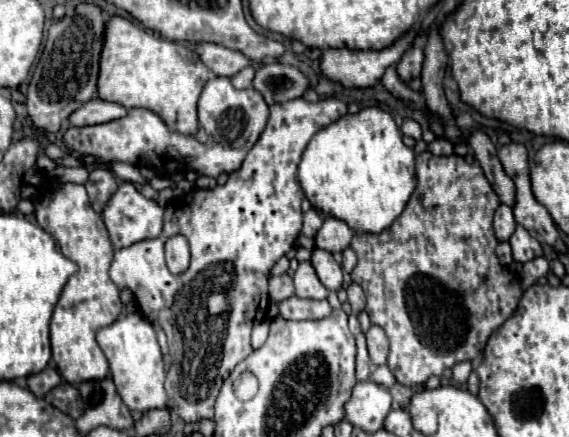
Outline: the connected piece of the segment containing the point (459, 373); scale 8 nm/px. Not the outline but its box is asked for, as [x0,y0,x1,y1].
[452,362,472,384]

